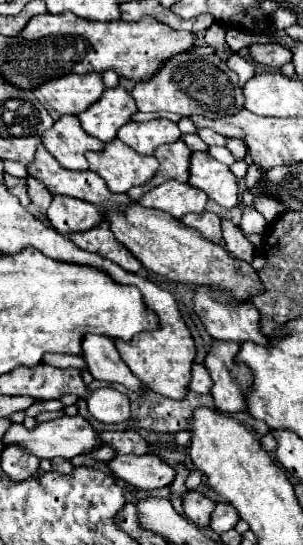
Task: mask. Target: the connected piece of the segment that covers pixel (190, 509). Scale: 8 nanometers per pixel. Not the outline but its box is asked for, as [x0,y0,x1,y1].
[182,490,214,528]

